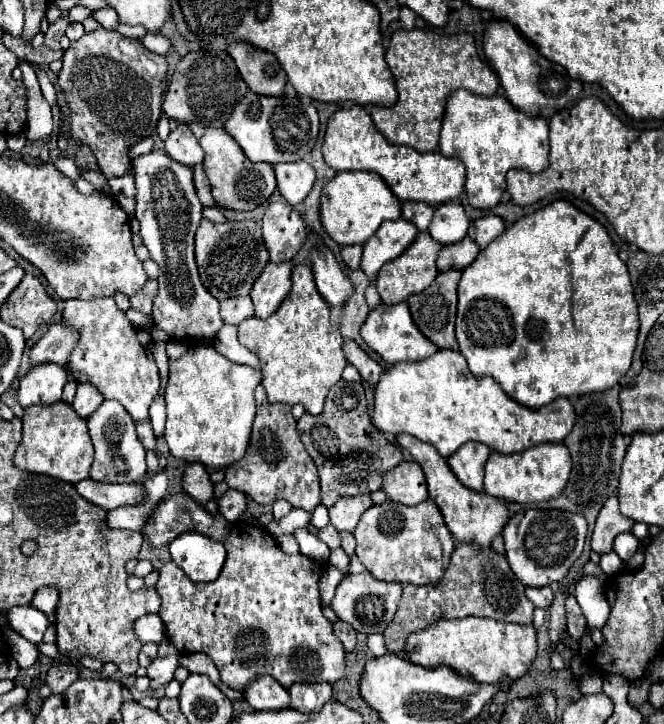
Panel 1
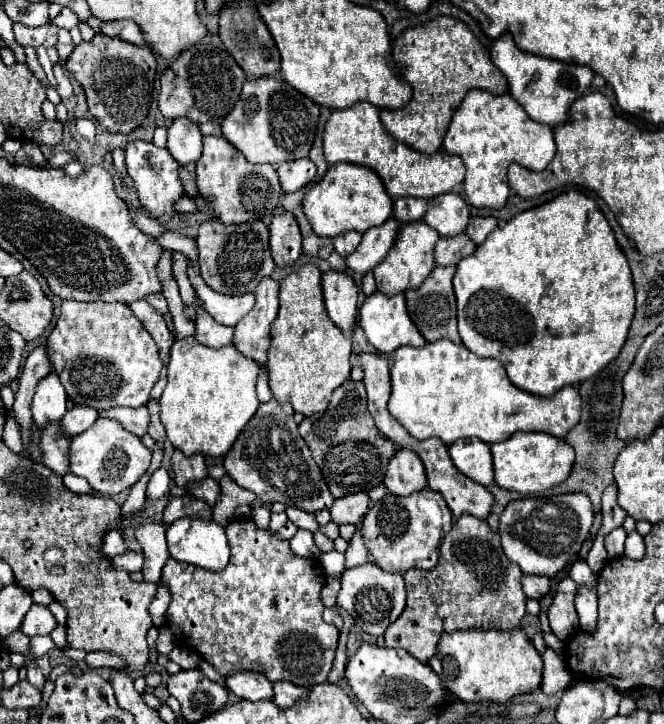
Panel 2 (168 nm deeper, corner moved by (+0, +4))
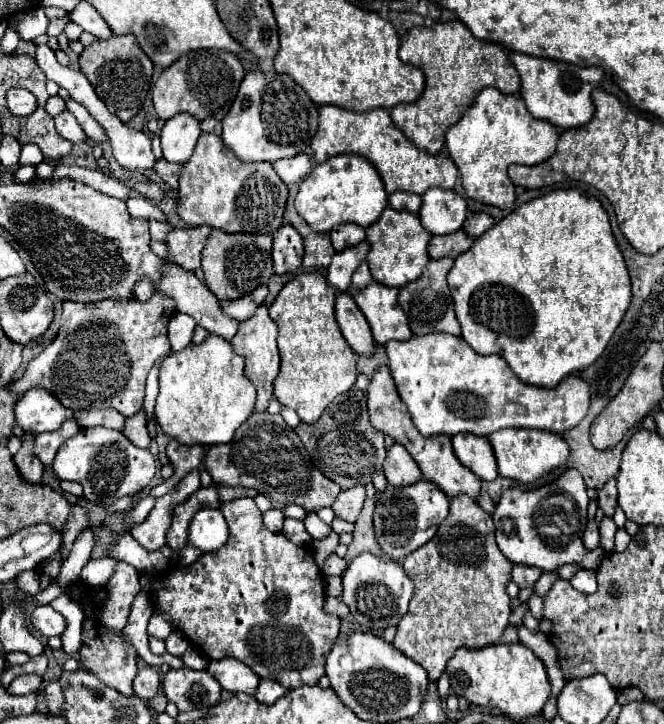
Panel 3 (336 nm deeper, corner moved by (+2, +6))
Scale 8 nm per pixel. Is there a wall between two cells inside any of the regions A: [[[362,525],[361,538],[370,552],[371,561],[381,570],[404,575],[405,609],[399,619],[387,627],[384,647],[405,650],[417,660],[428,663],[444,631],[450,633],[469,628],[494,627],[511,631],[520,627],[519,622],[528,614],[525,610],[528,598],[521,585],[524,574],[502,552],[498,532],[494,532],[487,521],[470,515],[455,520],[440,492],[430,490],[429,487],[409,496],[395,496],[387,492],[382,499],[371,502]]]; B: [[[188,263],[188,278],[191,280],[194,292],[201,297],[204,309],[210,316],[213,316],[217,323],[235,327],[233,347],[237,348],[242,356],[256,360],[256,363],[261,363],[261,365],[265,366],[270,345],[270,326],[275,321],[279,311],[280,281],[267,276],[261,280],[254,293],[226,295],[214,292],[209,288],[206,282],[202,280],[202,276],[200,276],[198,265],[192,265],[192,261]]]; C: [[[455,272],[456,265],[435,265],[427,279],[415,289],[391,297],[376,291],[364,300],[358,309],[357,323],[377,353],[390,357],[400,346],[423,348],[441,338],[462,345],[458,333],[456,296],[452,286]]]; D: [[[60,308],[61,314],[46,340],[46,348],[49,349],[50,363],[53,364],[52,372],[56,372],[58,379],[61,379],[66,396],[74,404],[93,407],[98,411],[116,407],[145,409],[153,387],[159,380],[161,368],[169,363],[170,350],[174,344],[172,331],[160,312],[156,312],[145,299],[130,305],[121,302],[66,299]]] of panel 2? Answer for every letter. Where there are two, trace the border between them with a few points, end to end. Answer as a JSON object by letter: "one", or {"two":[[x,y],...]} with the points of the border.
{"A":{"two":[[455,520],[441,540],[436,564],[427,570],[410,568],[404,575]]},"B":{"two":[[254,293],[254,303],[251,309],[233,326]]},"C":{"two":[[404,294],[407,315],[427,343]]},"D":{"two":[[129,305],[131,313],[142,324],[156,344],[158,356],[164,364]]}}

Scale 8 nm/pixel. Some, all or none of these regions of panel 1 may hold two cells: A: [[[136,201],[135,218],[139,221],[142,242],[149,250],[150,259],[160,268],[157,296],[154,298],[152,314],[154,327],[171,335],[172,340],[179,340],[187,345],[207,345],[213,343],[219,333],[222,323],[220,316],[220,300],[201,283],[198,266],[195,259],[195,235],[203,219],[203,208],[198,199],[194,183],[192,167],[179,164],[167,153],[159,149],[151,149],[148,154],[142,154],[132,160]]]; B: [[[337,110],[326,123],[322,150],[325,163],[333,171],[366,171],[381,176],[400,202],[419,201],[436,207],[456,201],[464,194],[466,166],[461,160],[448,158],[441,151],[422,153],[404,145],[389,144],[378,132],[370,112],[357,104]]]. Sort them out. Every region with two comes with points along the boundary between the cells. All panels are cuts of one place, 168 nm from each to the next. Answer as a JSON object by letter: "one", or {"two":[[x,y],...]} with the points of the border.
{"A":"one","B":"one"}

